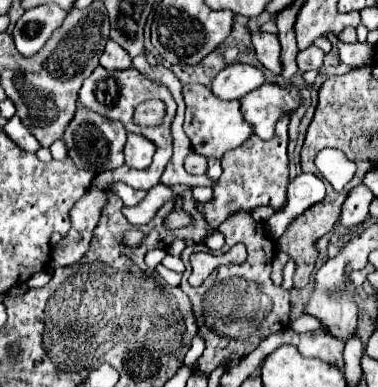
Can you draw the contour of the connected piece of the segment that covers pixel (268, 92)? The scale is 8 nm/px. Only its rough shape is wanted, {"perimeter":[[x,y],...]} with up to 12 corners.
{"perimeter":[[264,83],[240,101],[260,139],[298,105],[294,87]]}

